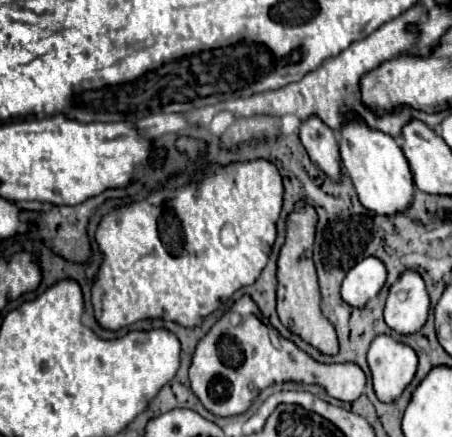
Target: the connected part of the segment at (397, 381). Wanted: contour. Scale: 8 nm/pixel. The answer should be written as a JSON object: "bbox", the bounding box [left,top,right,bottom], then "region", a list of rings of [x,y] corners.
{"bbox":[367,335,417,401],"region":[[[377,335],[369,347],[367,363],[377,397],[393,401],[411,383],[417,371],[417,353],[391,335]]]}

